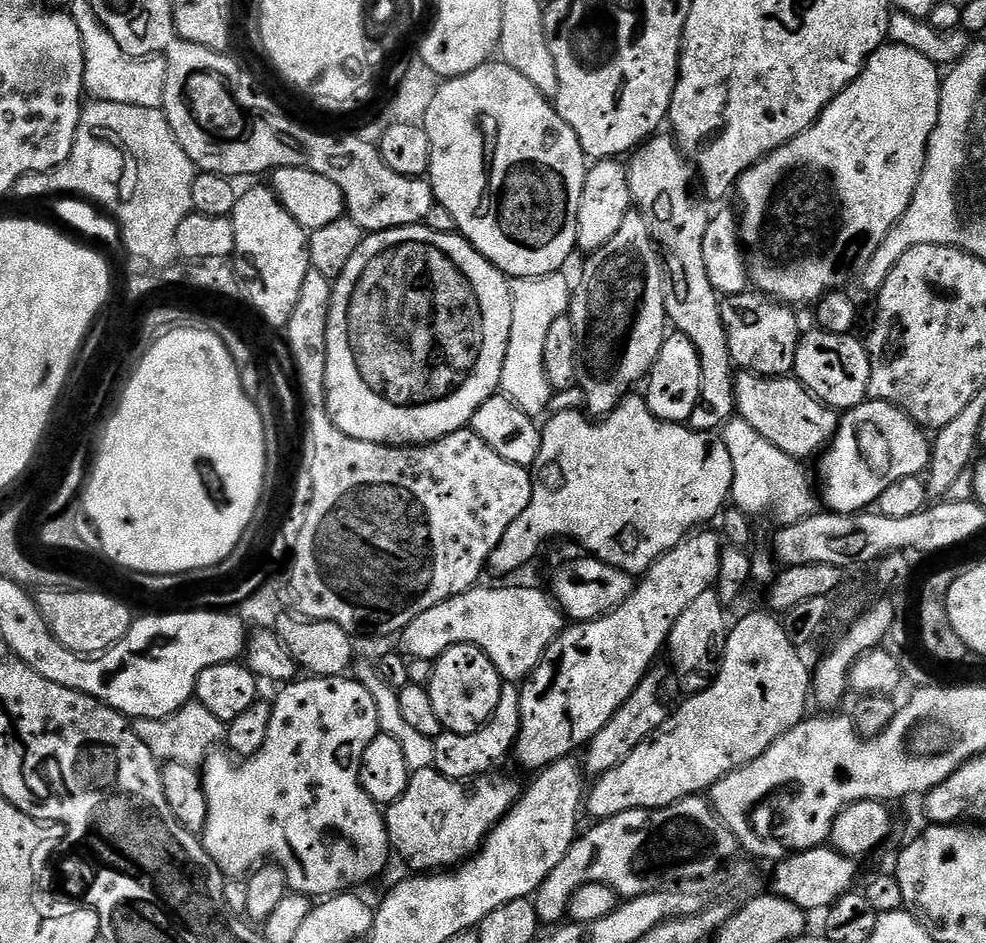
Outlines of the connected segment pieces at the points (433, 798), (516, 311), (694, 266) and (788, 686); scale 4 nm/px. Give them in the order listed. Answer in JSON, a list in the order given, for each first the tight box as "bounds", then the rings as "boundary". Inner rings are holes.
[{"bounds":[384,767,522,874],"boundary":[[[433,767],[411,773],[402,798],[387,805],[384,812],[384,831],[388,833],[391,851],[395,855],[397,852],[416,874],[451,870],[463,864],[469,856],[476,855],[496,823],[515,806],[522,795],[521,785],[516,785],[508,776],[496,775],[485,774],[474,780],[448,780]]]},{"bounds":[500,271,585,418],"boundary":[[[559,271],[538,278],[512,278],[508,282],[512,299],[512,321],[500,388],[503,395],[533,418],[540,418],[540,415],[543,417],[549,411],[548,404],[553,413],[575,412],[585,407],[584,392],[578,386],[554,394],[554,389],[548,385],[542,362],[542,350],[546,350],[546,333],[550,331],[550,326],[554,326],[554,322],[558,322],[558,318],[569,311],[572,302],[574,288],[571,283],[568,285],[564,275],[563,271]]]},{"bounds":[626,135,736,433],"boundary":[[[671,135],[653,136],[631,153],[626,167],[632,203],[644,215],[652,232],[652,240],[662,257],[662,267],[666,273],[664,308],[668,311],[671,327],[686,334],[686,338],[694,342],[694,350],[698,350],[698,362],[702,362],[700,404],[694,410],[690,426],[695,432],[715,433],[733,419],[736,412],[736,385],[732,355],[720,313],[721,297],[714,286],[710,286],[706,258],[702,258],[702,238],[710,219],[709,205],[699,195],[696,197],[692,193],[694,169],[680,153]]]},{"bounds":[586,610,810,821],"boundary":[[[763,610],[764,612],[752,612],[749,616],[744,616],[740,621],[731,625],[728,641],[724,643],[724,651],[718,661],[718,671],[708,687],[703,688],[701,692],[691,693],[687,697],[688,700],[680,709],[673,711],[666,722],[662,722],[662,726],[650,739],[642,742],[642,746],[638,746],[630,754],[630,758],[623,760],[618,766],[614,766],[614,770],[610,770],[605,776],[599,777],[595,781],[596,784],[591,785],[590,791],[586,796],[586,812],[593,817],[593,821],[608,820],[611,816],[617,816],[623,812],[629,812],[635,808],[641,810],[655,810],[657,808],[668,808],[671,804],[677,804],[679,800],[685,800],[688,796],[698,796],[707,793],[714,785],[716,785],[723,776],[728,776],[734,770],[745,768],[747,764],[752,764],[758,757],[772,745],[778,738],[782,738],[794,726],[798,726],[801,720],[805,719],[804,712],[810,708],[810,668],[804,665],[804,660],[801,653],[792,645],[790,638],[786,638],[786,630],[783,623],[771,611]]]}]

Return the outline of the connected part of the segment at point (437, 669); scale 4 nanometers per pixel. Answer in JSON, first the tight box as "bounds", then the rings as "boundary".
{"bounds":[426,644,502,738],"boundary":[[[453,644],[432,666],[432,677],[426,685],[434,714],[443,731],[459,738],[479,732],[498,706],[502,681],[494,662],[469,644]]]}

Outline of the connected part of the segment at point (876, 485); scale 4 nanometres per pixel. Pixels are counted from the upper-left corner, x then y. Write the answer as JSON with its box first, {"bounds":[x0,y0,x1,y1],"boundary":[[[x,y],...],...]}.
{"bounds":[819,400,932,514],"boundary":[[[865,400],[856,408],[850,408],[847,412],[840,416],[840,426],[833,436],[831,444],[828,445],[826,451],[819,457],[820,460],[820,480],[824,483],[824,496],[822,492],[822,500],[826,503],[829,512],[851,512],[853,514],[871,509],[875,505],[876,499],[882,494],[882,490],[886,490],[886,486],[891,486],[893,482],[898,482],[898,478],[910,478],[911,476],[920,476],[927,469],[930,458],[932,457],[932,446],[930,436],[925,429],[919,424],[915,424],[913,420],[907,416],[901,408],[896,408],[892,404],[887,404],[881,400]]]}

